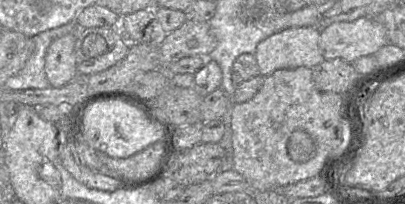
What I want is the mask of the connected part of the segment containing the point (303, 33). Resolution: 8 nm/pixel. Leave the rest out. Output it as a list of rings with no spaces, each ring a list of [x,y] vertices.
[[[318,27],[288,28],[261,41],[254,53],[259,75],[266,77],[280,69],[314,68],[325,59],[319,49]]]

